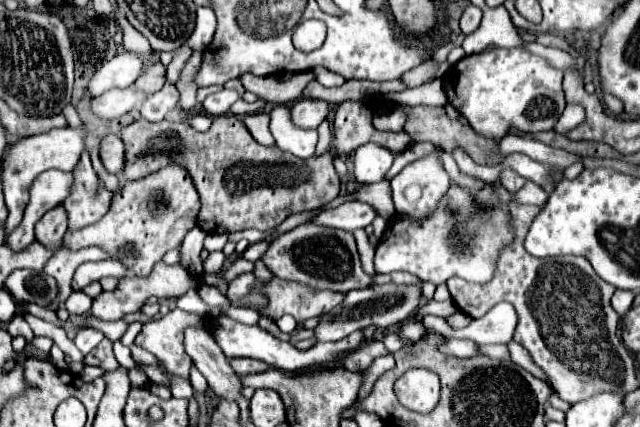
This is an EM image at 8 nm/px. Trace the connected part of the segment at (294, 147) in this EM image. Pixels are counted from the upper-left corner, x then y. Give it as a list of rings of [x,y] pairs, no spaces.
[[[274,105],[270,109],[270,133],[276,139],[276,147],[288,151],[300,159],[308,159],[316,151],[316,129],[294,127],[288,105]]]

